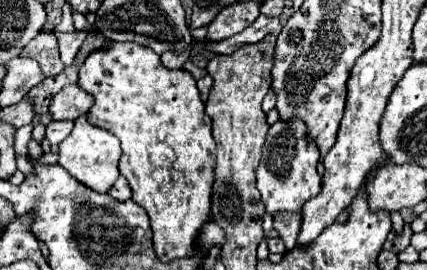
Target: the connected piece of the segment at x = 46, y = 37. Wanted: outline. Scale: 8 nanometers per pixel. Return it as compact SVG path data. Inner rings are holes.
M40 31L22 50L20 56L38 61L38 65L46 77L58 75L64 69L64 65L60 61L58 37L52 31Z

